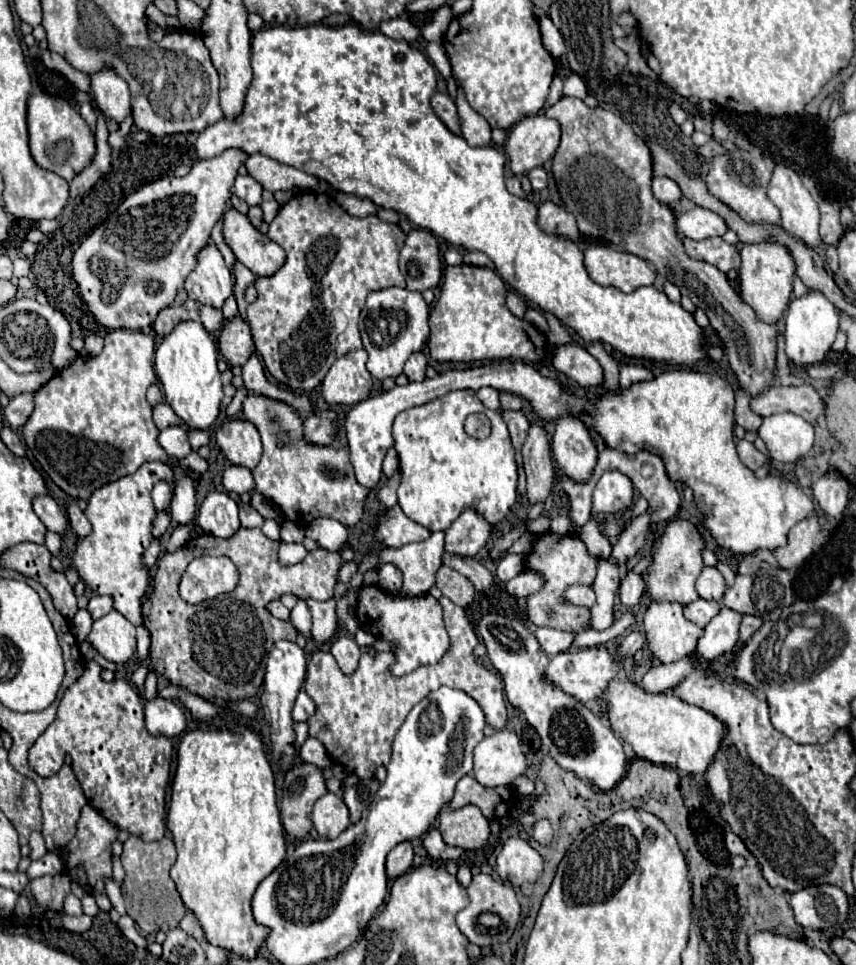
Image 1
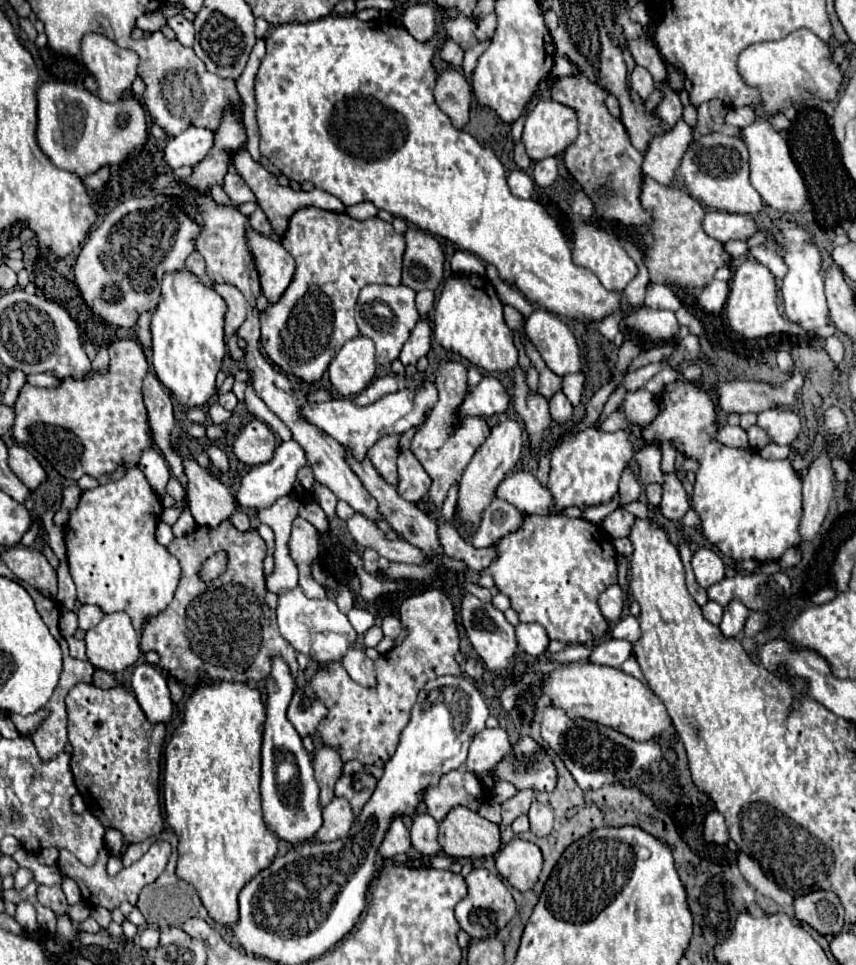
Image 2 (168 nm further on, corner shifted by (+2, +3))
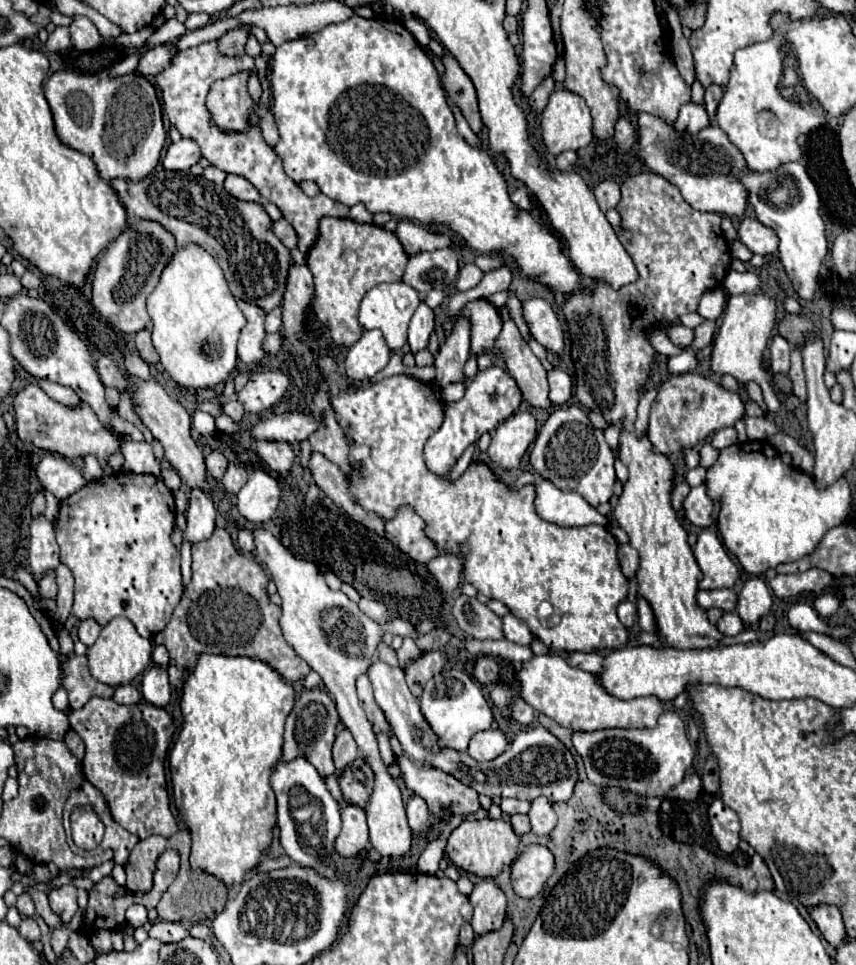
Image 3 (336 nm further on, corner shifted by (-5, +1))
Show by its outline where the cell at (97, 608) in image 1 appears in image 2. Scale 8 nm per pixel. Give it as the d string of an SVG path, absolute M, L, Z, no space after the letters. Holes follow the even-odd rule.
M81 605L77 615L79 615L79 627L89 631L89 629L93 629L103 619L105 613L97 605Z

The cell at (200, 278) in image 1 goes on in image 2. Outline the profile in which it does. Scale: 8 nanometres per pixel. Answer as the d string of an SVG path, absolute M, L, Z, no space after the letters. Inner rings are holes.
M211 283L211 287L225 299L227 313L225 313L225 335L231 335L239 329L245 321L245 297L241 291L229 283Z

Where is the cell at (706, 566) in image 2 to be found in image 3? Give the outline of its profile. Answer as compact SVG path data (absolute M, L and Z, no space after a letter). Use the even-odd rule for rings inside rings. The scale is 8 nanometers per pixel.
M704 529L694 545L694 557L702 571L698 589L732 589L738 579L738 569L728 557L720 537L712 529Z

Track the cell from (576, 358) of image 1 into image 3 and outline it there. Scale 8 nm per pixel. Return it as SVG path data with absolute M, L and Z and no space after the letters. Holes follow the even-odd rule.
M530 297L522 303L522 313L524 321L534 335L536 341L540 341L548 351L560 355L564 353L564 335L562 335L562 325L550 307L540 297Z

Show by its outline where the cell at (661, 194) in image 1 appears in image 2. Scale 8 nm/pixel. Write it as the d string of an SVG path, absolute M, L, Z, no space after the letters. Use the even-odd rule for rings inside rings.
M679 121L669 133L655 137L649 147L649 153L645 155L643 173L657 183L669 187L675 179L675 171L691 139L693 135L685 121Z

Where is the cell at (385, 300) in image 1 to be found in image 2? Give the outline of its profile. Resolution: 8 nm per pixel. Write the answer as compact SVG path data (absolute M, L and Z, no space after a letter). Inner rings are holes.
M365 285L359 293L359 301L355 307L355 319L359 325L359 333L369 337L377 347L377 363L387 365L393 363L405 339L409 339L413 327L419 323L419 311L415 307L415 291L405 285Z

